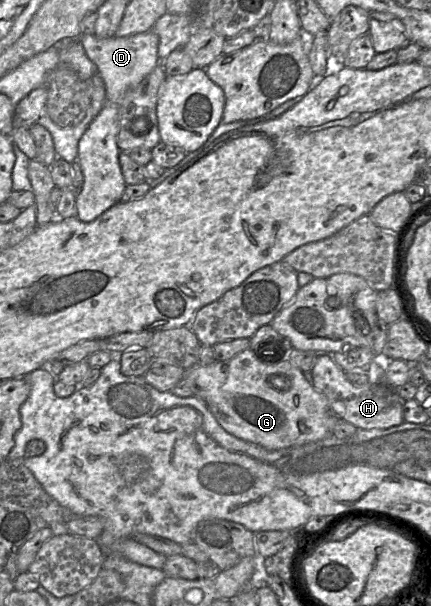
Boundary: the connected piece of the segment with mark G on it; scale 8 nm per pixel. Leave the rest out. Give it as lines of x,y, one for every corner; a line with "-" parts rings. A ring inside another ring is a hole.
250,347
228,361
214,361
209,365
195,365
186,370
185,379
190,379
196,387
196,397
205,402
217,422
231,435
274,451
300,446
322,440
333,432
334,416
324,394
316,390
304,377
303,372
292,362
287,353
276,351
272,360
262,360
-
279,376
287,381
285,388
275,387
270,378

